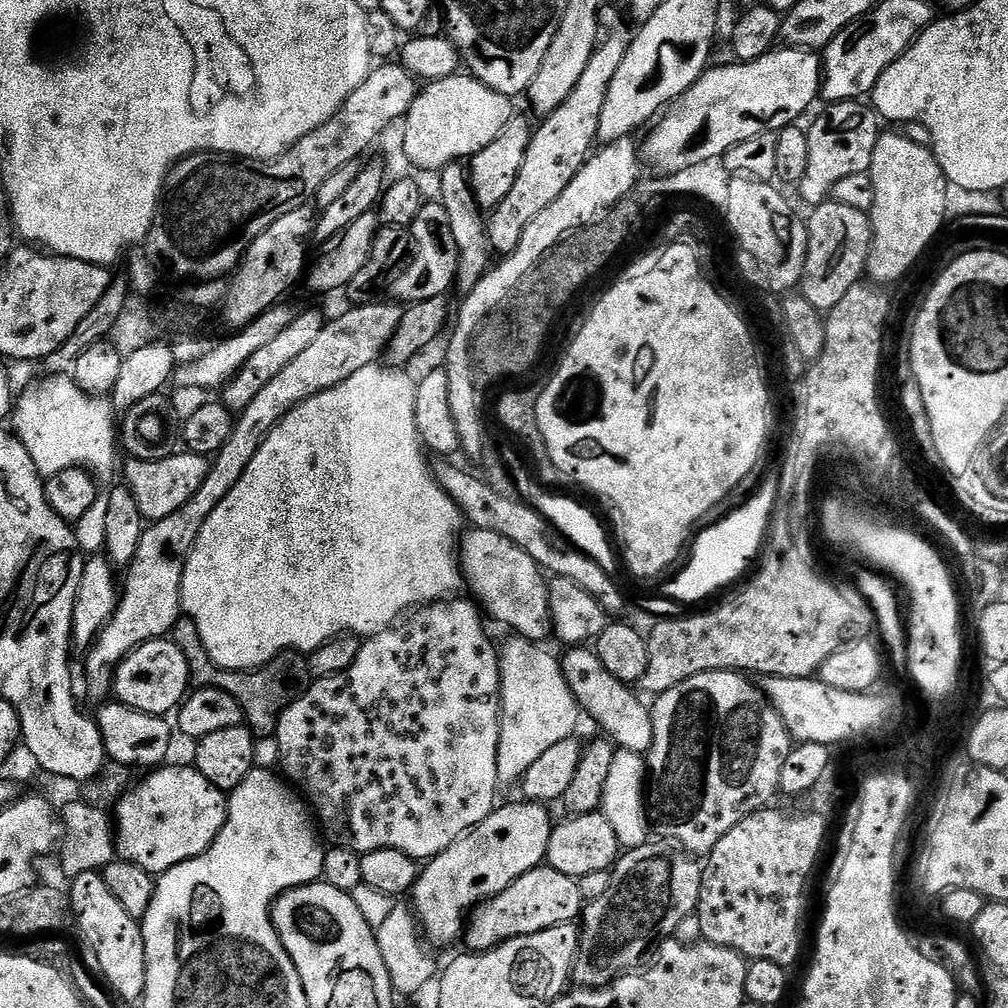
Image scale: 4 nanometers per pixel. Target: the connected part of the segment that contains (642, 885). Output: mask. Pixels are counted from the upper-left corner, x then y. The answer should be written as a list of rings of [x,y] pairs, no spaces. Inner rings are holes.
[[[651,846],[627,849],[611,869],[610,890],[602,898],[585,903],[578,924],[580,949],[576,951],[571,974],[579,987],[605,988],[619,976],[639,969],[640,959],[695,913],[704,874],[691,855],[675,851],[659,856]]]

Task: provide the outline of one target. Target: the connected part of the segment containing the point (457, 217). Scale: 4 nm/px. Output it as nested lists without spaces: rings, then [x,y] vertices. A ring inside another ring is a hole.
[[[463,163],[446,165],[439,173],[438,179],[440,179],[438,200],[443,204],[447,216],[450,217],[450,231],[454,237],[454,246],[458,246],[460,251],[455,287],[460,288],[461,293],[466,293],[474,290],[478,282],[482,282],[482,278],[494,263],[494,253],[488,241],[488,226],[479,202],[472,195],[472,186],[468,183],[468,174]]]

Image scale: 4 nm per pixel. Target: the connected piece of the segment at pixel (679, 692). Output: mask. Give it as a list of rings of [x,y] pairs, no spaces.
[[[703,672],[694,674],[694,678],[686,678],[686,682],[678,682],[670,690],[659,693],[655,697],[656,705],[651,705],[652,725],[654,726],[654,742],[652,748],[646,753],[648,760],[648,772],[646,768],[646,811],[650,817],[651,823],[660,828],[668,828],[668,832],[677,840],[679,847],[685,853],[691,854],[696,858],[707,857],[709,852],[718,846],[722,834],[726,834],[742,818],[749,816],[751,812],[759,812],[760,809],[769,807],[772,800],[780,792],[780,779],[782,778],[782,766],[786,758],[792,752],[794,741],[789,736],[782,718],[774,710],[774,706],[768,697],[764,695],[761,685],[751,684],[749,677],[743,672]]]

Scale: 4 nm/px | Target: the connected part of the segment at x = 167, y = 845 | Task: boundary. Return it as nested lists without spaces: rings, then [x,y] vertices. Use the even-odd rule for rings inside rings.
[[[194,766],[168,767],[157,767],[145,775],[148,777],[141,784],[140,781],[133,783],[114,809],[114,831],[119,859],[134,862],[134,866],[142,866],[142,870],[153,874],[169,872],[174,866],[201,856],[216,841],[222,826],[228,821],[229,797],[222,789],[210,783]]]

